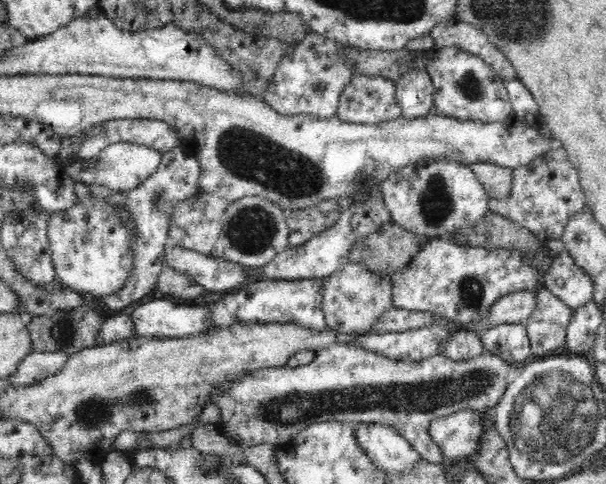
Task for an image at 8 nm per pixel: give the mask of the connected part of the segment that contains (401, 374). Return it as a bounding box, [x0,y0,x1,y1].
[214,342,517,463]

